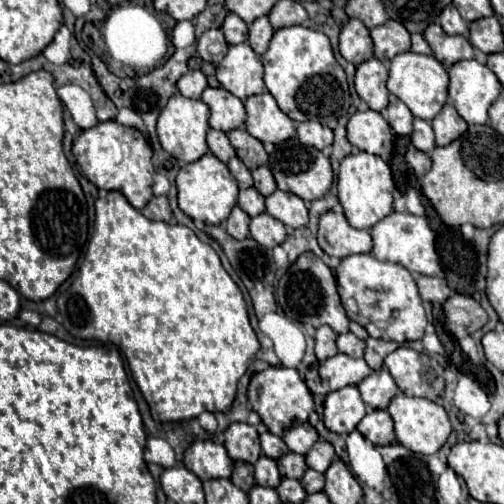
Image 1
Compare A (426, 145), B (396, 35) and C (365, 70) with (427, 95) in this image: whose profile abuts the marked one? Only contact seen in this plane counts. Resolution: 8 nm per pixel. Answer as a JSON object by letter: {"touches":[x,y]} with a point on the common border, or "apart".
{"A":{"touches":[423,119]},"B":{"touches":[398,54]},"C":{"touches":[386,80]}}

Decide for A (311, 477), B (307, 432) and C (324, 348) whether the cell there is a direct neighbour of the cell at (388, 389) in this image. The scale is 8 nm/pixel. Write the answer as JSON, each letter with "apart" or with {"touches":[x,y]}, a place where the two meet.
{"A":"apart","B":"apart","C":"apart"}

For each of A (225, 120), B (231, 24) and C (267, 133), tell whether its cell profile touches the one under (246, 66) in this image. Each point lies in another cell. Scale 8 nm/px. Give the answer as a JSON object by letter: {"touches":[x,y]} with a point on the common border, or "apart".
{"A":{"touches":[231,93]},"B":{"touches":[237,44]},"C":{"touches":[254,94]}}

